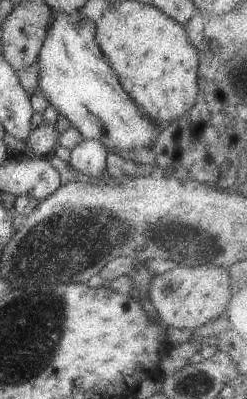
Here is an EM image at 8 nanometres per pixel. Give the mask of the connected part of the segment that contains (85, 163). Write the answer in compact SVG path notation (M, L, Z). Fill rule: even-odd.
M84 139L71 150L68 163L73 169L85 175L98 177L107 184L110 181L110 175L107 172L108 152L107 147L100 141Z

